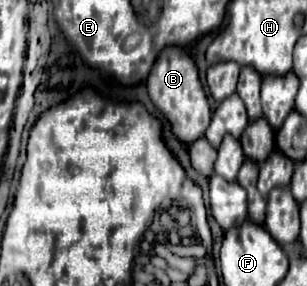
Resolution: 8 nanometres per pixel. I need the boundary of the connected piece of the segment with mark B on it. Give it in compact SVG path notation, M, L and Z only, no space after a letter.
M165 48L159 54L159 58L147 78L147 90L149 90L149 98L155 104L155 108L171 124L171 134L181 144L189 146L193 140L199 140L205 134L205 130L211 122L211 108L209 108L205 90L199 82L197 66L187 52L183 52L181 48Z

